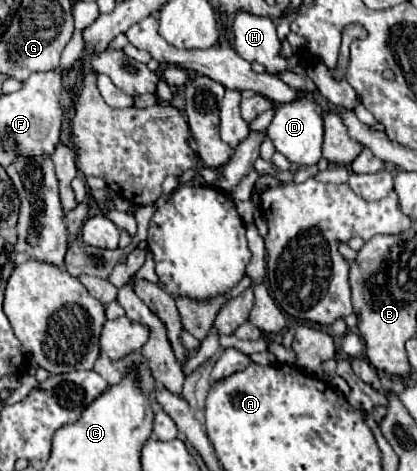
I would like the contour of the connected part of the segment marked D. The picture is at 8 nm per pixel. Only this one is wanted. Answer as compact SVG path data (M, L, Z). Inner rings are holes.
M300 95L294 103L284 103L276 107L274 119L268 127L268 139L274 143L276 151L282 153L290 163L298 165L316 165L322 159L322 107L308 95Z

